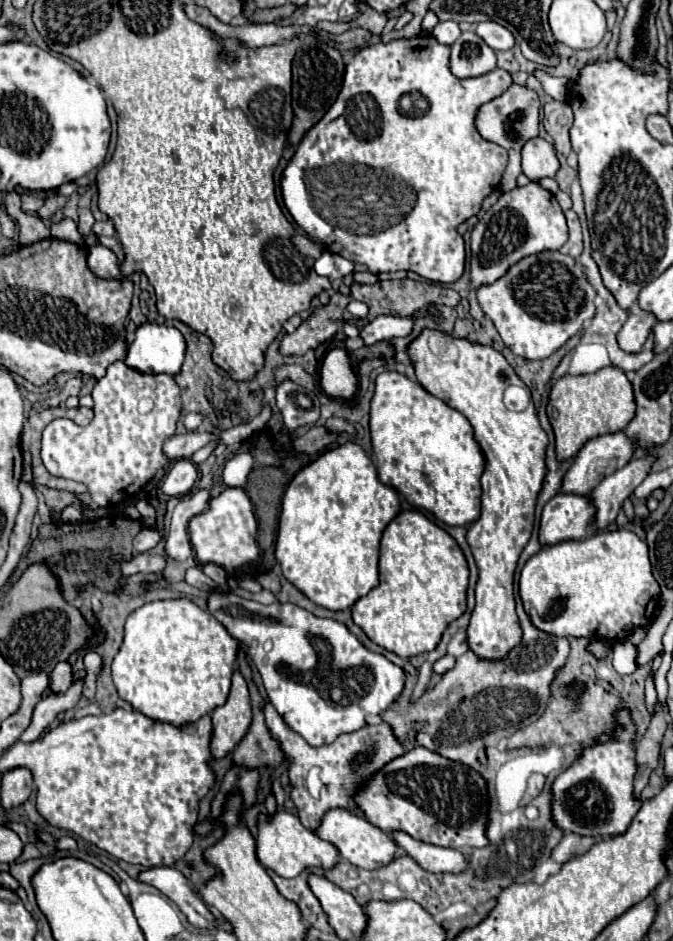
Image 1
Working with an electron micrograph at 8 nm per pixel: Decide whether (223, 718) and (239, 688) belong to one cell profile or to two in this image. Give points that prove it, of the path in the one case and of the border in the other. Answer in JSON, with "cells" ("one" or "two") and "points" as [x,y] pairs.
{"cells":"one","points":[[223,712]]}

